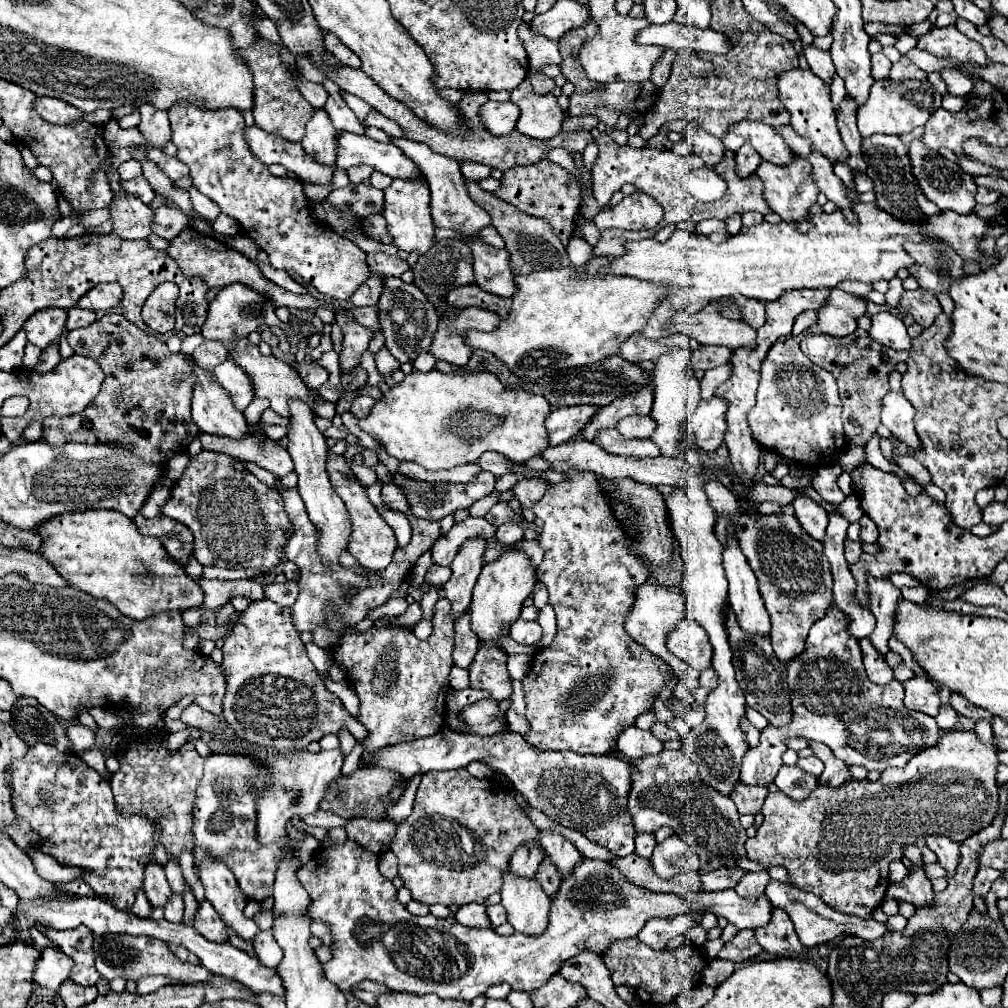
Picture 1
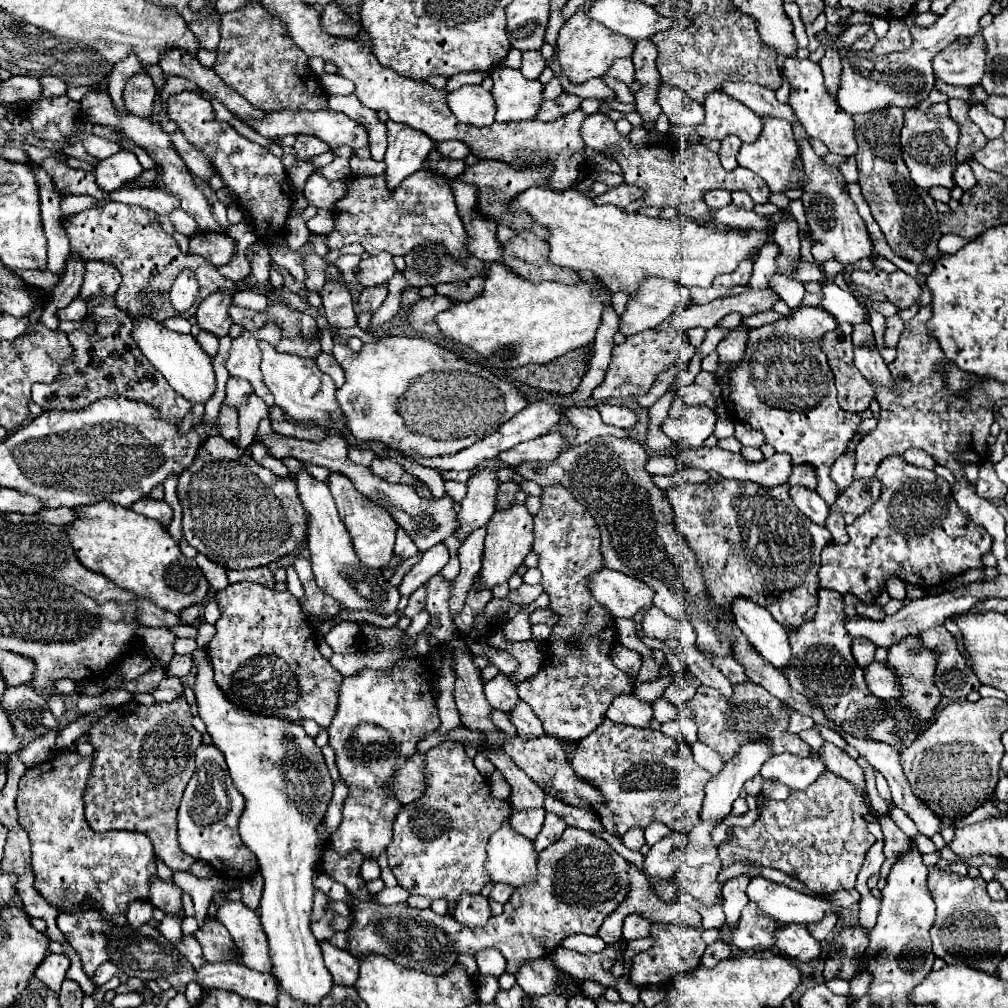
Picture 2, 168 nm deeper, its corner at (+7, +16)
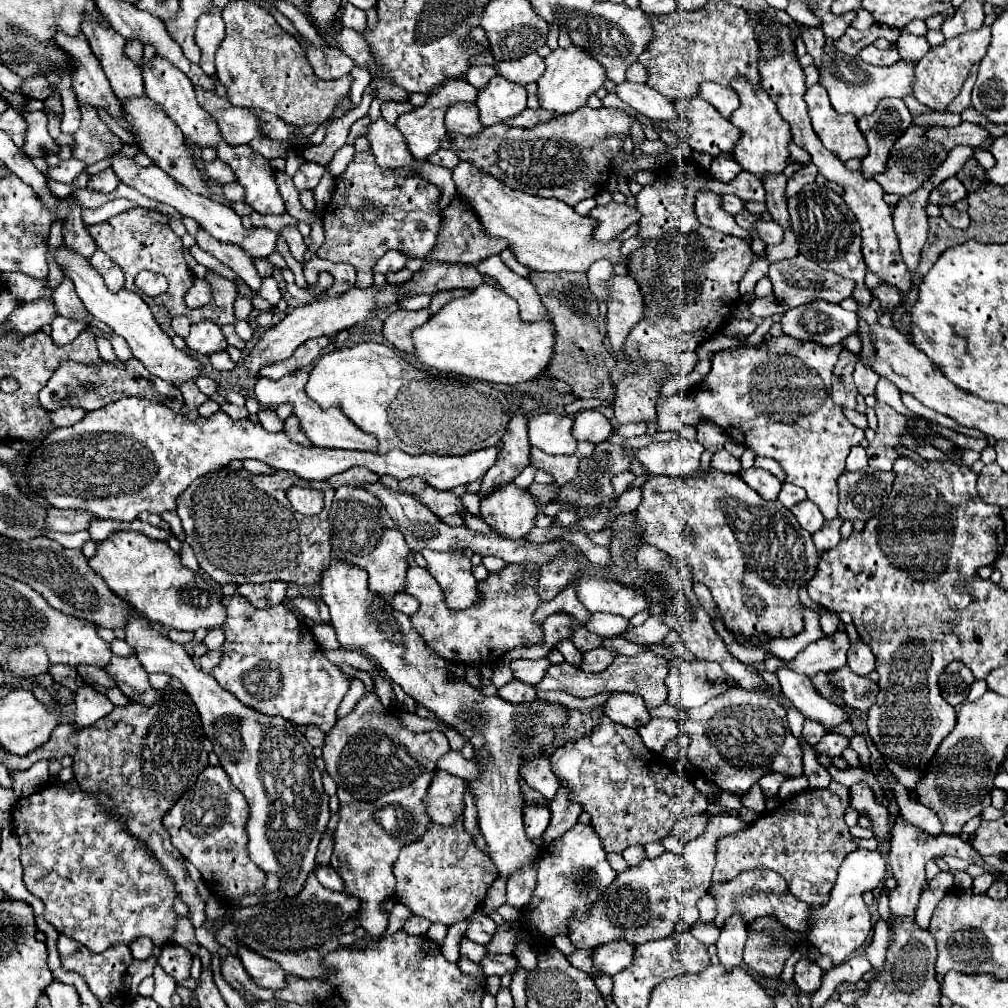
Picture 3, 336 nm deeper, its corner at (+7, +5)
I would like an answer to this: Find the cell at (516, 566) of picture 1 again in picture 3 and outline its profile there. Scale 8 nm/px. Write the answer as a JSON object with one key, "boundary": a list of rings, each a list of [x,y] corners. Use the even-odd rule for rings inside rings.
{"boundary":[[[510,481],[480,497],[480,513],[482,519],[500,531],[502,537],[522,539],[534,527],[538,509],[528,489],[522,489]]]}

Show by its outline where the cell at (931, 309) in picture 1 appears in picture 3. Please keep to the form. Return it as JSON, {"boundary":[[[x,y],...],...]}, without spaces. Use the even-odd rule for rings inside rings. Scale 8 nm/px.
{"boundary":[[[878,285],[874,291],[872,291],[874,297],[880,299],[882,307],[884,309],[892,309],[900,303],[900,293],[896,291],[896,287],[888,287],[888,285]]]}

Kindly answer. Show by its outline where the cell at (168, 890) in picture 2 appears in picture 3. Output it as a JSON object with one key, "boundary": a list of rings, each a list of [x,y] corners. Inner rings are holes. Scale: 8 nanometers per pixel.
{"boundary":[[[178,919],[178,925],[176,925],[176,931],[174,931],[174,943],[184,947],[186,951],[190,951],[192,955],[198,953],[200,949],[200,943],[196,941],[196,935],[194,935],[194,927],[188,919]]]}

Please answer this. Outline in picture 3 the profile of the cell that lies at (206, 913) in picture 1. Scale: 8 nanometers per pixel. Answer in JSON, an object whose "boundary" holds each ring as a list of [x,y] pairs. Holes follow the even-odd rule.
{"boundary":[[[228,955],[222,961],[222,975],[230,983],[230,987],[234,991],[238,991],[242,997],[244,995],[256,995],[258,1001],[270,1001],[270,999],[274,999],[274,993],[272,991],[262,989],[262,987],[256,987],[256,983],[252,983],[250,975],[244,971],[244,967],[242,967],[242,963],[240,963],[238,957]]]}

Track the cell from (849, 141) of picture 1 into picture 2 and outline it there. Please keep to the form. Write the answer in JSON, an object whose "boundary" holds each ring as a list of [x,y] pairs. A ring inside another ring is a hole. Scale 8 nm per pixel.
{"boundary":[[[826,50],[826,56],[820,60],[820,68],[824,72],[824,80],[826,80],[826,88],[828,94],[832,98],[836,98],[836,88],[840,88],[840,72],[842,72],[842,64],[840,64],[840,56],[834,50]]]}

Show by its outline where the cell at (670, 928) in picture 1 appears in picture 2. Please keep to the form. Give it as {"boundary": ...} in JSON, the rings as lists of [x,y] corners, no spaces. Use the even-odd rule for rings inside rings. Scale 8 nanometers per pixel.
{"boundary":[[[628,914],[624,918],[624,940],[634,940],[634,938],[646,938],[650,936],[650,920],[638,916],[638,914]]]}

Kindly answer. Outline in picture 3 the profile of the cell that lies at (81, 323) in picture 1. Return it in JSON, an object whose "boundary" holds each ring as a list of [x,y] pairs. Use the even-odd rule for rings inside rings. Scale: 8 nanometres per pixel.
{"boundary":[[[56,317],[54,319],[54,323],[52,323],[52,333],[50,333],[50,337],[52,337],[52,341],[56,343],[56,345],[68,345],[68,343],[72,343],[76,337],[78,337],[78,333],[82,331],[82,329],[86,329],[88,325],[84,323],[84,321],[76,321],[76,319],[64,319],[64,317]]]}

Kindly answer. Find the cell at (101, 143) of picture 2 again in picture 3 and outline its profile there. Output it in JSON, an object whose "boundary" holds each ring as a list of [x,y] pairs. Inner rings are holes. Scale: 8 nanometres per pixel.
{"boundary":[[[68,159],[68,161],[60,161],[56,167],[50,167],[46,171],[48,179],[54,181],[62,181],[62,183],[72,183],[74,177],[78,177],[84,171],[84,163],[78,159]]]}

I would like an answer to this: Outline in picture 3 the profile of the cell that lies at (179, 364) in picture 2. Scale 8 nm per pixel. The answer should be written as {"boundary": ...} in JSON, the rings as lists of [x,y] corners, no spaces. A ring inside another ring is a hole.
{"boundary":[[[64,243],[52,251],[52,257],[62,267],[64,275],[74,283],[76,295],[82,299],[82,303],[88,309],[88,313],[94,315],[98,321],[106,323],[116,335],[124,337],[128,341],[134,357],[138,361],[142,361],[142,365],[152,375],[156,375],[156,377],[160,377],[164,381],[180,381],[180,383],[194,381],[198,377],[200,363],[172,345],[170,337],[154,321],[152,311],[148,309],[148,305],[142,301],[140,295],[136,295],[136,293],[132,293],[128,289],[120,289],[120,293],[112,293],[106,287],[102,275],[96,273],[96,269],[90,265],[90,261],[84,259],[82,255],[74,253],[72,249],[68,249]]]}

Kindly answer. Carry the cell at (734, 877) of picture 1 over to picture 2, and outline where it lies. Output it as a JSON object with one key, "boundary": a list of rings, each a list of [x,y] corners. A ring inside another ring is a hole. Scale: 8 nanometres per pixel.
{"boundary":[[[824,916],[824,920],[820,920],[820,924],[806,924],[810,936],[814,936],[818,942],[824,942],[828,938],[828,934],[832,932],[832,928],[836,926],[838,916]]]}

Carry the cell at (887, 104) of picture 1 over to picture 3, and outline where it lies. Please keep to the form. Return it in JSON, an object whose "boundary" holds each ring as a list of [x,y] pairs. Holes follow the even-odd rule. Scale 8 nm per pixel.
{"boundary":[[[836,51],[836,53],[824,55],[824,67],[816,67],[816,69],[820,73],[822,87],[826,87],[828,95],[830,95],[832,107],[840,115],[850,113],[856,119],[860,119],[864,115],[870,115],[876,109],[878,101],[884,97],[900,97],[902,99],[904,95],[912,95],[914,65],[908,61],[898,61],[890,67],[872,67],[872,65],[858,61],[858,65],[856,65],[858,71],[856,71],[850,63],[846,63],[844,55],[840,55]]]}

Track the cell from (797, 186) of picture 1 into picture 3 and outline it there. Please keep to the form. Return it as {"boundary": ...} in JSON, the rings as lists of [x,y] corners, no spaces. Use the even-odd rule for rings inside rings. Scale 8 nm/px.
{"boundary":[[[738,77],[730,83],[730,87],[740,97],[740,107],[730,117],[730,123],[740,129],[740,139],[734,147],[736,161],[744,167],[744,171],[754,173],[756,177],[762,177],[764,173],[782,173],[786,167],[786,161],[790,157],[788,143],[792,141],[788,123],[776,111],[774,101],[768,97],[768,93],[762,89],[762,85],[754,87],[748,83],[748,79]]]}

